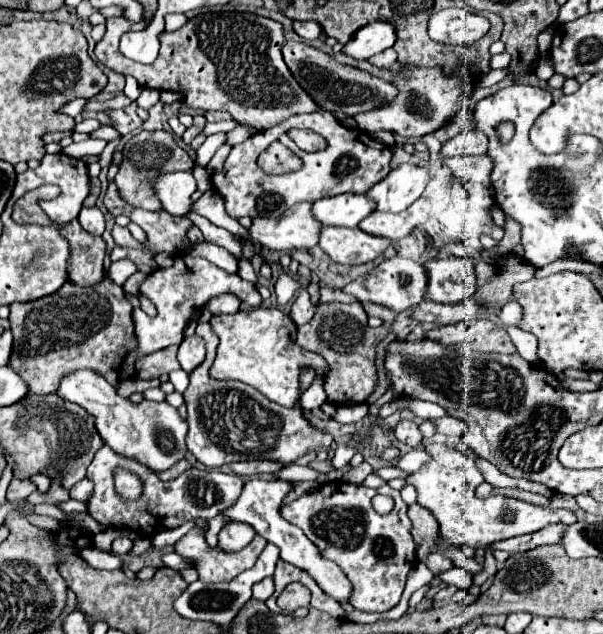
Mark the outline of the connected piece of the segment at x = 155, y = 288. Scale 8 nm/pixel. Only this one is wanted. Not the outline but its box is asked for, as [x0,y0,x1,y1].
[125,253,263,377]

